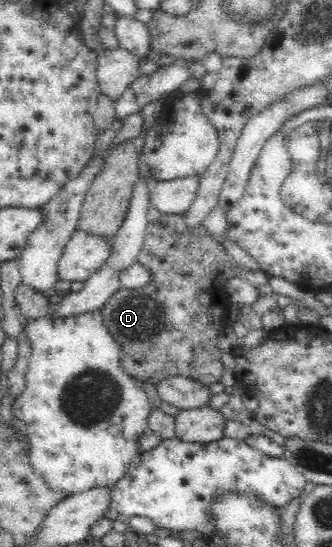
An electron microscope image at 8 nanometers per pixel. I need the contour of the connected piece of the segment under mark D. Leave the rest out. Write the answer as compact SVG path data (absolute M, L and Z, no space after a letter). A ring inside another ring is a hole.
M162 214L159 221L155 223L149 223L146 229L146 235L143 237L141 245L141 253L138 254L137 263L142 265L142 268L150 270L150 281L142 288L128 289L120 288L116 293L110 296L110 299L106 301L102 307L97 310L103 319L106 329L110 332L113 340L121 346L120 365L132 378L136 378L140 381L149 381L154 385L160 380L163 380L168 376L184 376L199 381L202 385L212 385L212 383L221 383L229 381L229 374L224 369L224 365L221 362L221 351L218 348L218 338L227 327L228 315L230 310L230 302L227 295L227 284L230 279L236 277L241 278L239 269L235 269L234 264L230 261L230 257L224 251L222 245L218 244L218 240L214 240L212 234L208 232L206 226L203 224L197 228L190 229L187 225L187 215L176 214Z

